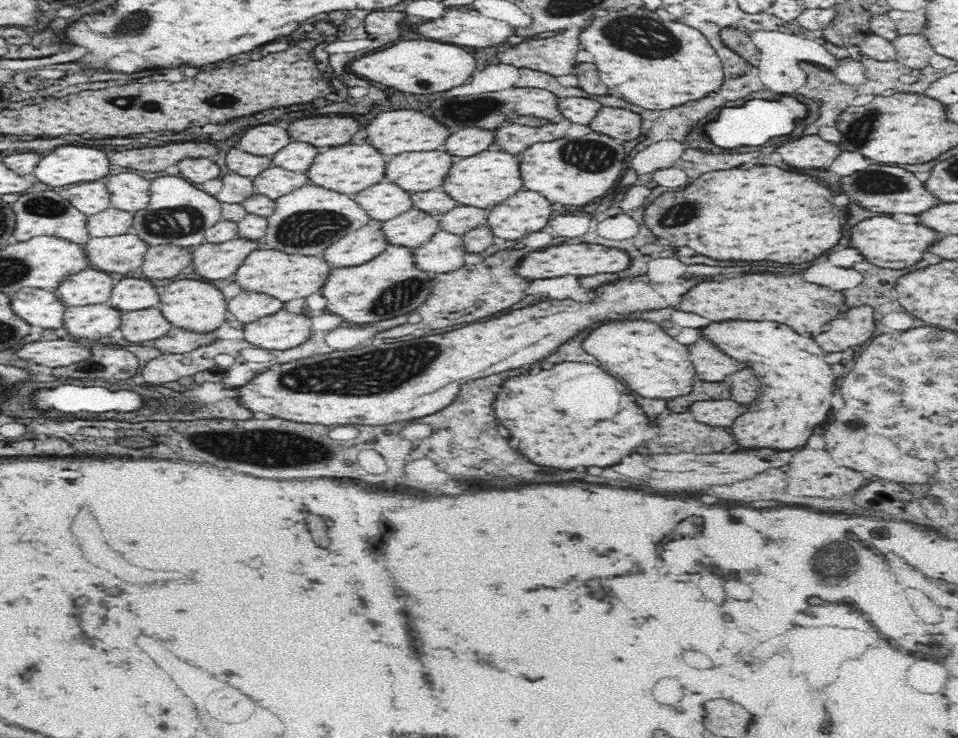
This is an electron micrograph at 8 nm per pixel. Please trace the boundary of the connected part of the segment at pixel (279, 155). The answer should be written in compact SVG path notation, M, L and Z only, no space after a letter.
M292 141L273 155L273 164L282 165L298 172L307 172L318 156L319 147L309 142Z

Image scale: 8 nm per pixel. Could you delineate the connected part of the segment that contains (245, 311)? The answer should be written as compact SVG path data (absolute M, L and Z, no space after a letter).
M247 288L242 289L240 294L228 301L229 311L237 317L238 321L246 324L270 315L284 305L284 302L271 294Z

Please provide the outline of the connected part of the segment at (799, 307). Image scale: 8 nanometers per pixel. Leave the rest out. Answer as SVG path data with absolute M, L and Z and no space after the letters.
M752 274L744 278L726 278L722 282L702 282L684 294L680 308L686 312L696 312L708 320L778 320L790 324L796 332L822 332L830 320L842 316L840 308L846 298L842 292L822 288L820 284L810 284L802 276L770 276Z

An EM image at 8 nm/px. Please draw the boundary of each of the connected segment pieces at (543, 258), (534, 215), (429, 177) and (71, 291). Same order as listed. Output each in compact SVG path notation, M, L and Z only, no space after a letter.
M562 244L562 246L552 246L540 252L528 251L526 258L522 258L515 266L516 274L526 280L540 280L540 278L558 278L566 274L574 276L594 276L600 272L618 272L624 270L630 264L626 253L614 248L604 248L600 244Z
M524 188L490 209L488 225L500 238L520 240L527 234L542 230L550 216L552 202L549 197Z
M444 148L424 150L418 152L403 152L399 155L389 157L387 162L386 180L400 184L408 192L422 192L424 190L442 189L446 176L453 164L457 162L458 156L448 152Z
M92 266L68 276L55 293L67 307L108 303L114 287L114 278L110 272Z

